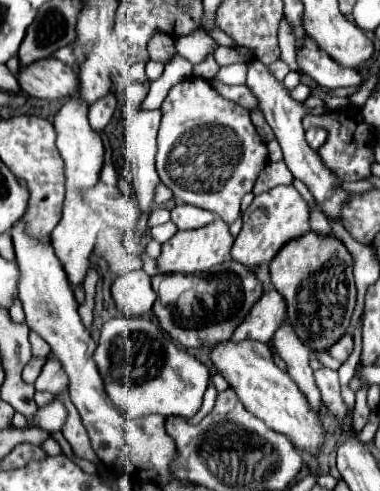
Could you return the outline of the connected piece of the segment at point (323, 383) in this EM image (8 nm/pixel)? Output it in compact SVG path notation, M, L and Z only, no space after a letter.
M327 367L315 371L315 383L317 383L319 391L321 391L323 405L333 415L337 415L343 421L343 417L347 413L347 407L345 407L345 403L341 401L341 395L339 395L339 377L337 377L337 371L327 369Z

